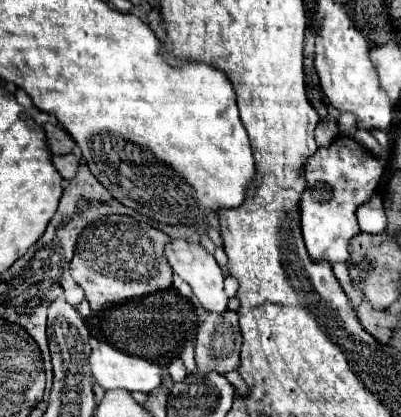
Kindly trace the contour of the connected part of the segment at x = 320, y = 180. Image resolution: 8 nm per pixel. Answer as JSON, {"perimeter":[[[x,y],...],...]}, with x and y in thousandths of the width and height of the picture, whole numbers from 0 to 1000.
{"perimeter":[[[840,329],[825,353],[796,357],[771,376],[761,400],[766,453],[751,468],[751,549],[761,592],[781,626],[815,626],[820,635],[875,626],[865,578],[900,559],[890,496],[930,472],[960,400],[960,381],[935,376],[875,329]]]}

